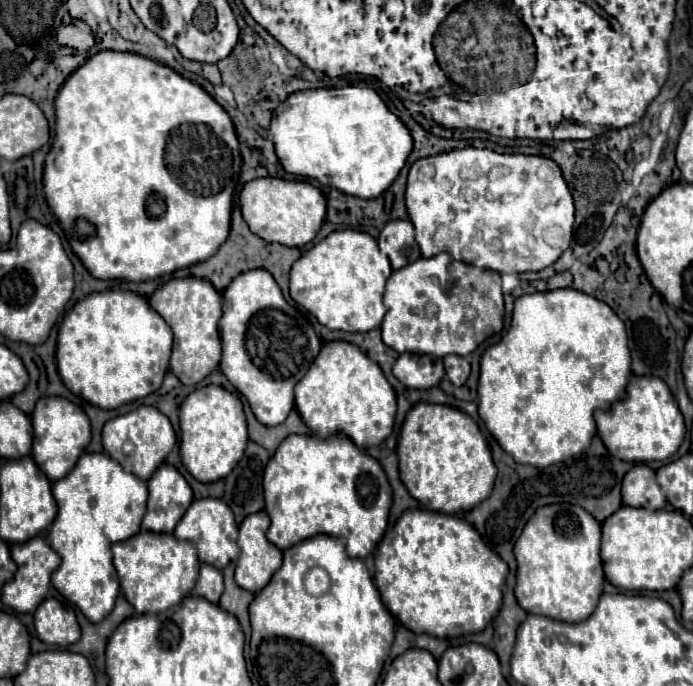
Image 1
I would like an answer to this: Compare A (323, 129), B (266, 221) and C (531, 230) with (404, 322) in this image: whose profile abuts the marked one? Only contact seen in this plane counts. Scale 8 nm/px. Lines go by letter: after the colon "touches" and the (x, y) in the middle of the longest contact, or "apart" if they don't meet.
A: apart
B: apart
C: touches (462, 261)

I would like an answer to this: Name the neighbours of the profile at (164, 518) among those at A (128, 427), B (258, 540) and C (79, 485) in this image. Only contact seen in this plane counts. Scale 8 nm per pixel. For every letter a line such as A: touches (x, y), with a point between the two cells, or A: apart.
A: touches (155, 470)
B: apart
C: touches (146, 504)

